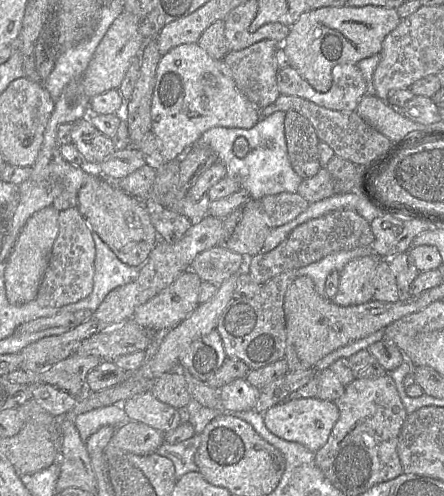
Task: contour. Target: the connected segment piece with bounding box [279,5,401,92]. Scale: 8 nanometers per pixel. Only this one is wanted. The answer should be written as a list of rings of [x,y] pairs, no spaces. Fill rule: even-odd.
[[[373,5],[362,7],[322,7],[304,12],[289,28],[289,34],[282,43],[284,52],[292,66],[316,91],[327,92],[332,86],[332,70],[340,64],[357,64],[361,60],[379,54],[385,37],[400,23],[397,10]]]

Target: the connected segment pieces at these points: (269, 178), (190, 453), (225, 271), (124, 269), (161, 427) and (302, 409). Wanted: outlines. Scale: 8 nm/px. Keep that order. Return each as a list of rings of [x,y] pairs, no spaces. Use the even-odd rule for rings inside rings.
[[[277,111],[260,120],[249,129],[213,127],[202,134],[195,145],[207,146],[226,168],[226,177],[239,182],[241,189],[249,192],[251,200],[261,200],[267,195],[282,192],[296,193],[302,178],[293,170],[288,158],[284,134],[285,112]],[[243,137],[248,142],[248,152],[240,158],[235,155],[235,141]]]
[[[195,434],[193,437],[178,444],[169,444],[163,441],[155,452],[172,461],[176,480],[178,480],[186,473],[199,470],[194,462],[194,455],[199,445],[200,435]]]
[[[215,246],[199,253],[190,265],[201,281],[220,285],[242,271],[249,258],[222,246]]]
[[[92,232],[92,238],[95,244],[92,292],[78,302],[57,307],[65,308],[65,312],[74,314],[82,309],[94,312],[111,291],[135,281],[139,275],[139,267],[120,261],[96,233]]]
[[[150,391],[126,400],[121,406],[129,421],[141,422],[163,433],[182,423],[180,411],[159,401]]]
[[[317,397],[284,401],[263,414],[264,423],[271,433],[284,440],[300,443],[314,453],[326,444],[339,416],[335,402]]]

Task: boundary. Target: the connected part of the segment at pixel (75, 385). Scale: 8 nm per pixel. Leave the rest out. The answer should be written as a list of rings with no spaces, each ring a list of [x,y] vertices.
[[[71,355],[37,373],[36,383],[48,384],[73,396],[78,396],[86,389],[85,378],[88,372],[101,362],[100,358],[93,355]]]

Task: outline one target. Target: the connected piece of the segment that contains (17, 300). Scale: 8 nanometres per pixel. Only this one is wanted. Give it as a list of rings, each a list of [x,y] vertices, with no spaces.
[[[53,206],[43,208],[34,213],[22,227],[4,271],[5,293],[10,304],[22,305],[36,298],[59,231],[59,212]]]

